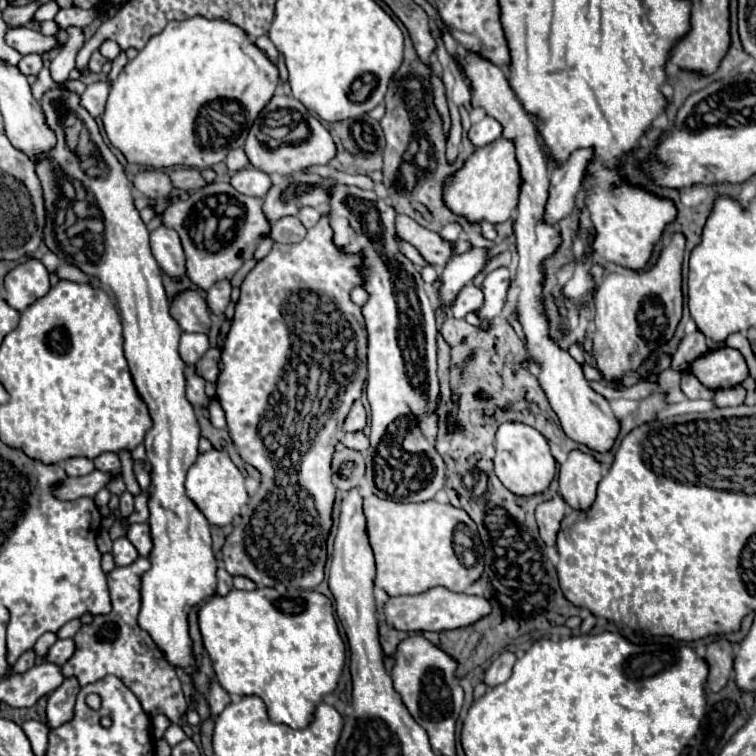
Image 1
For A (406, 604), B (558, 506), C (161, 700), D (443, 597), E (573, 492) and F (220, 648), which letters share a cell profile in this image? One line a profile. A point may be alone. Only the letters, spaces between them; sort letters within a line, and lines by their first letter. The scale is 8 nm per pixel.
A D
B
C
E
F

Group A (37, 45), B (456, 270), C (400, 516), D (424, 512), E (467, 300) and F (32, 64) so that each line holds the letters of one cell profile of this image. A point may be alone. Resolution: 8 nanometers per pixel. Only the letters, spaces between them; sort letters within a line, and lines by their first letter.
A
B
C D
E
F

